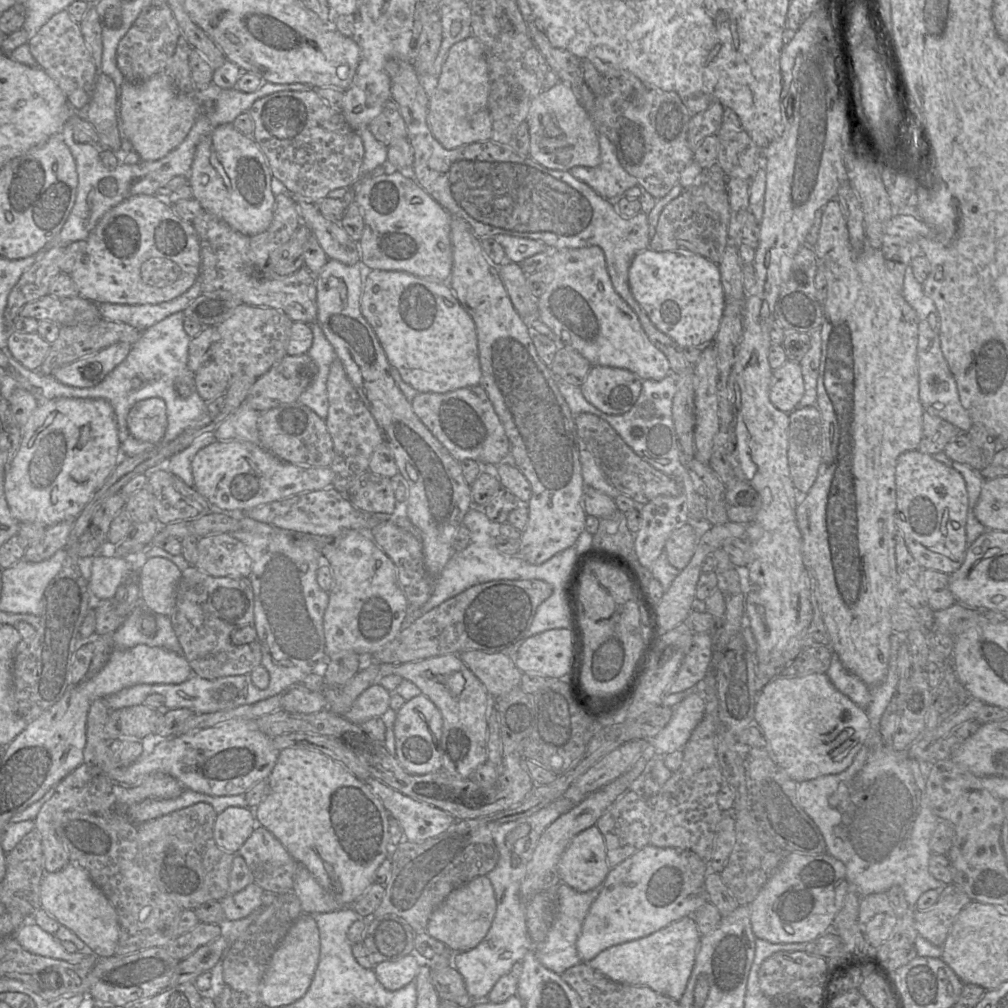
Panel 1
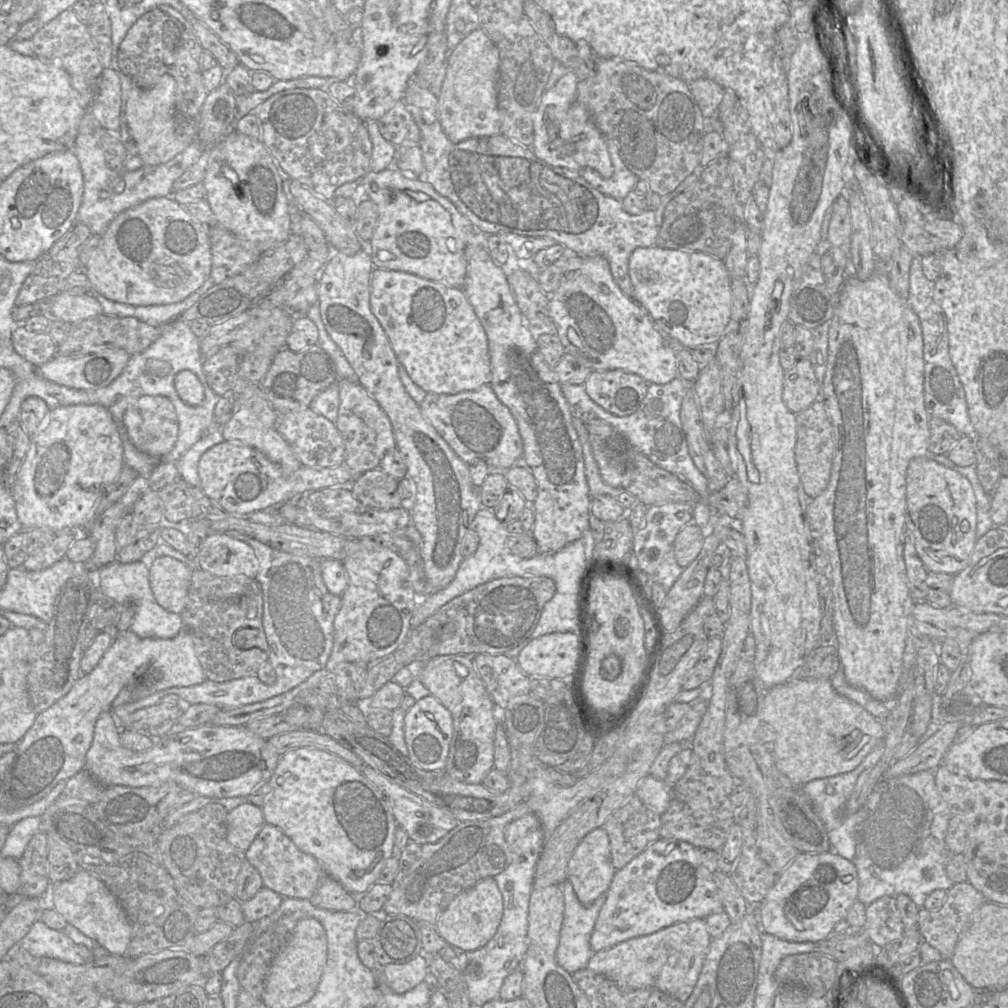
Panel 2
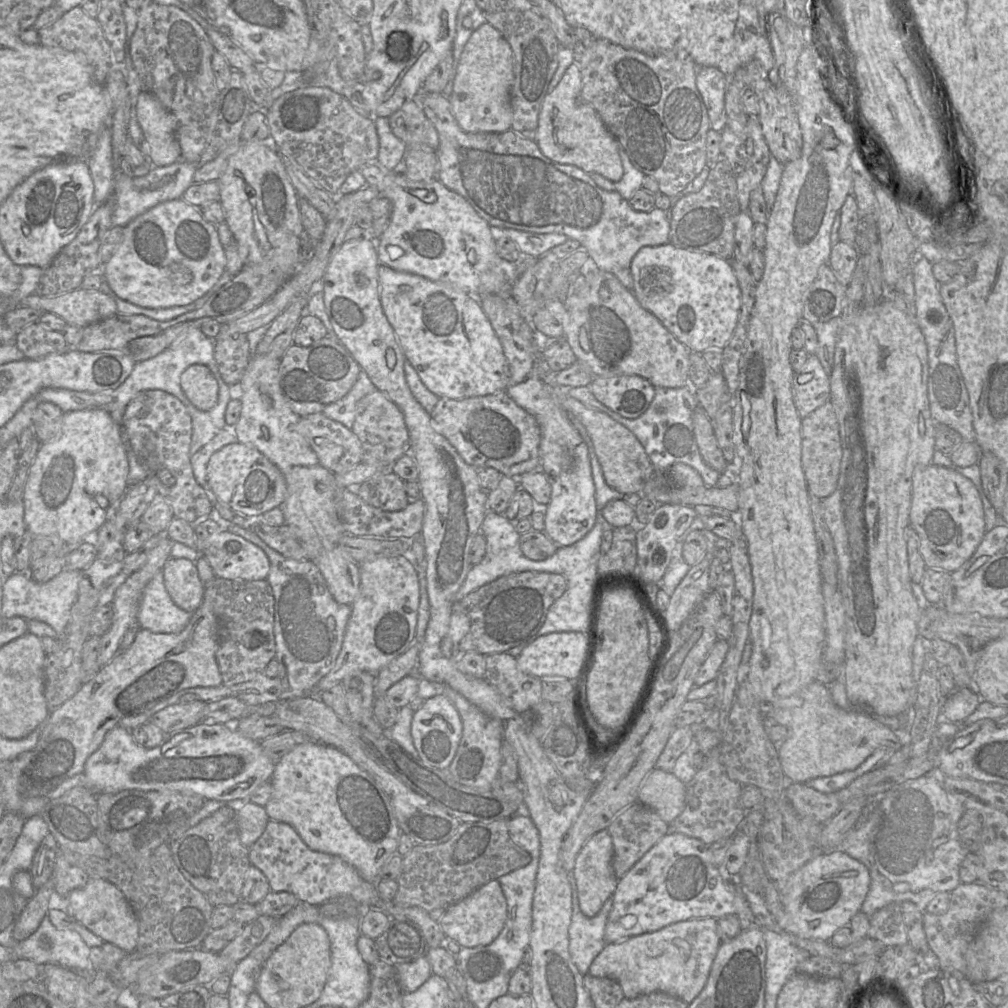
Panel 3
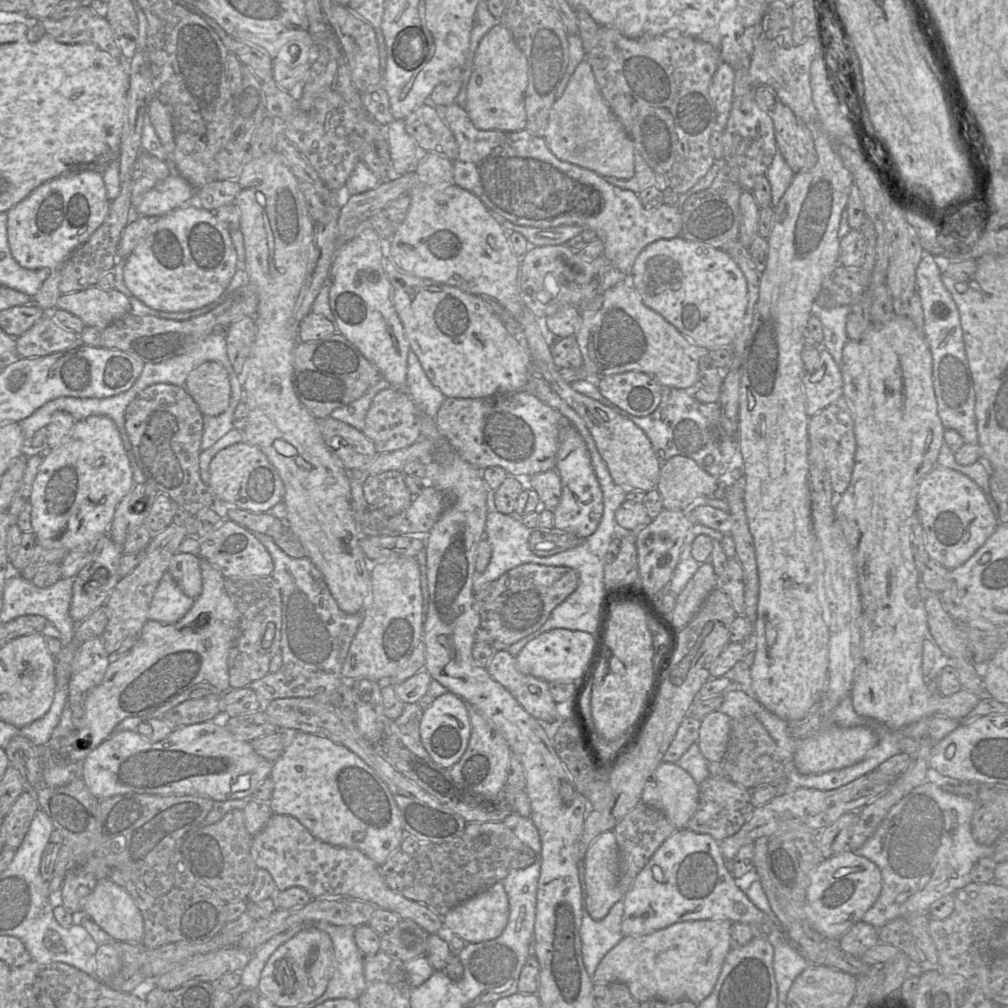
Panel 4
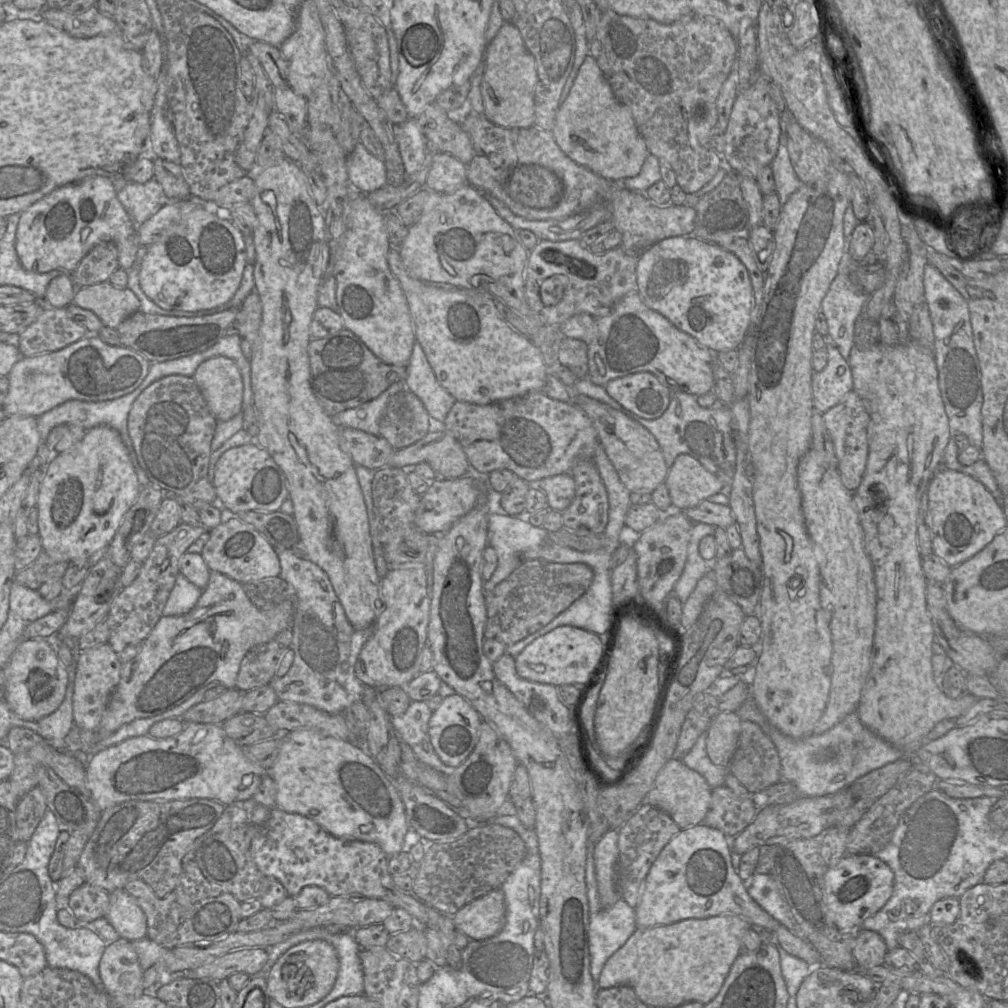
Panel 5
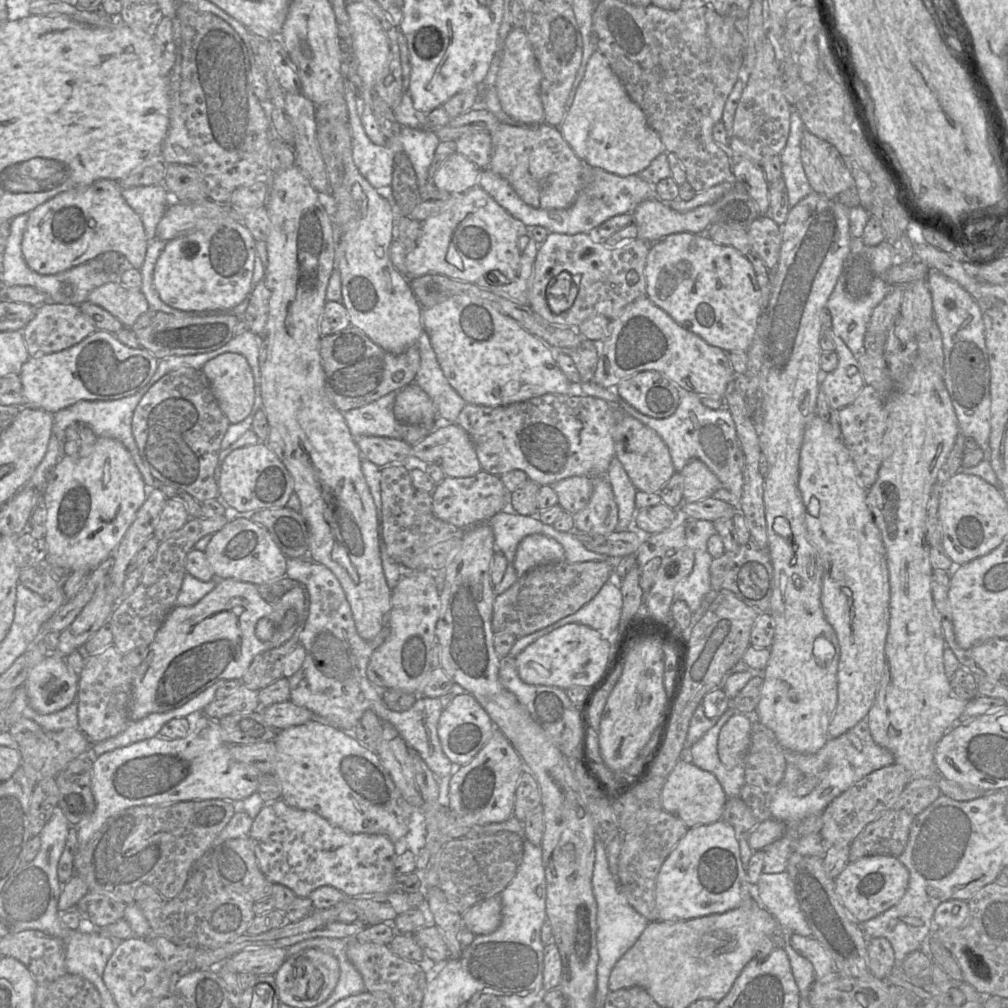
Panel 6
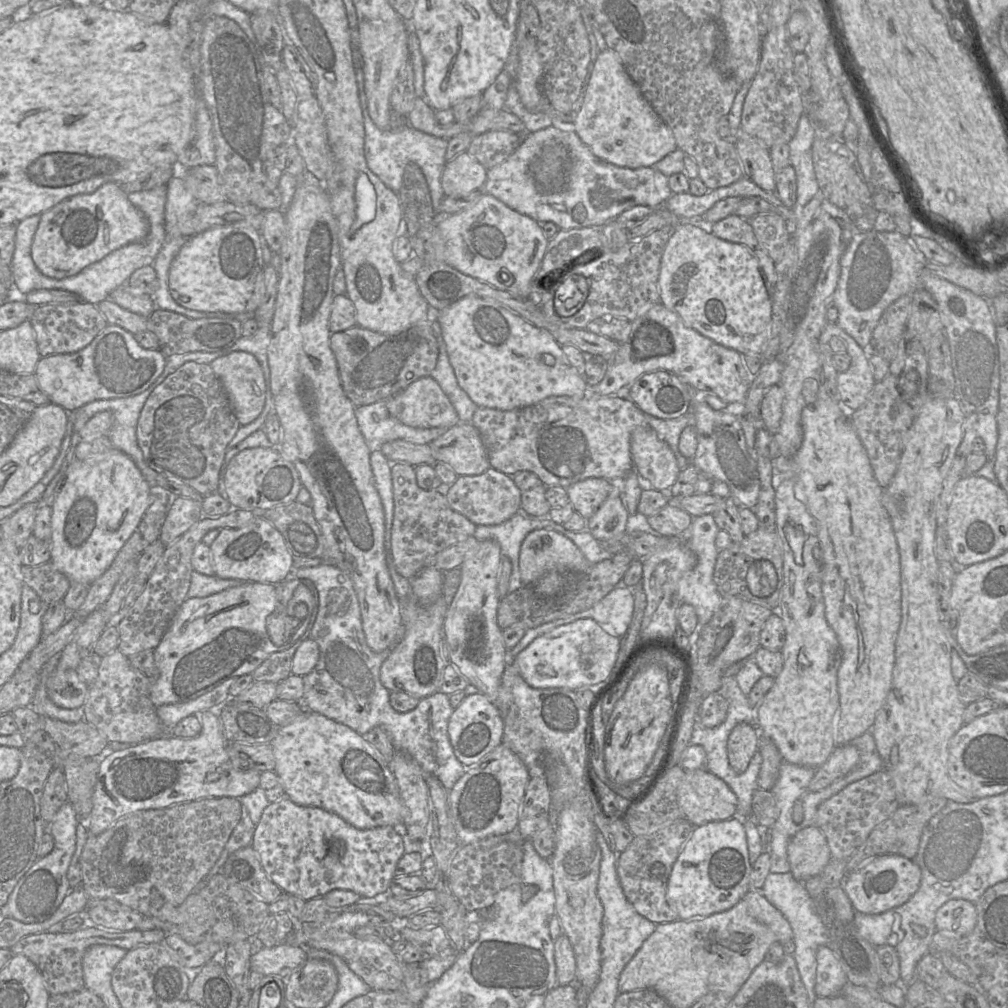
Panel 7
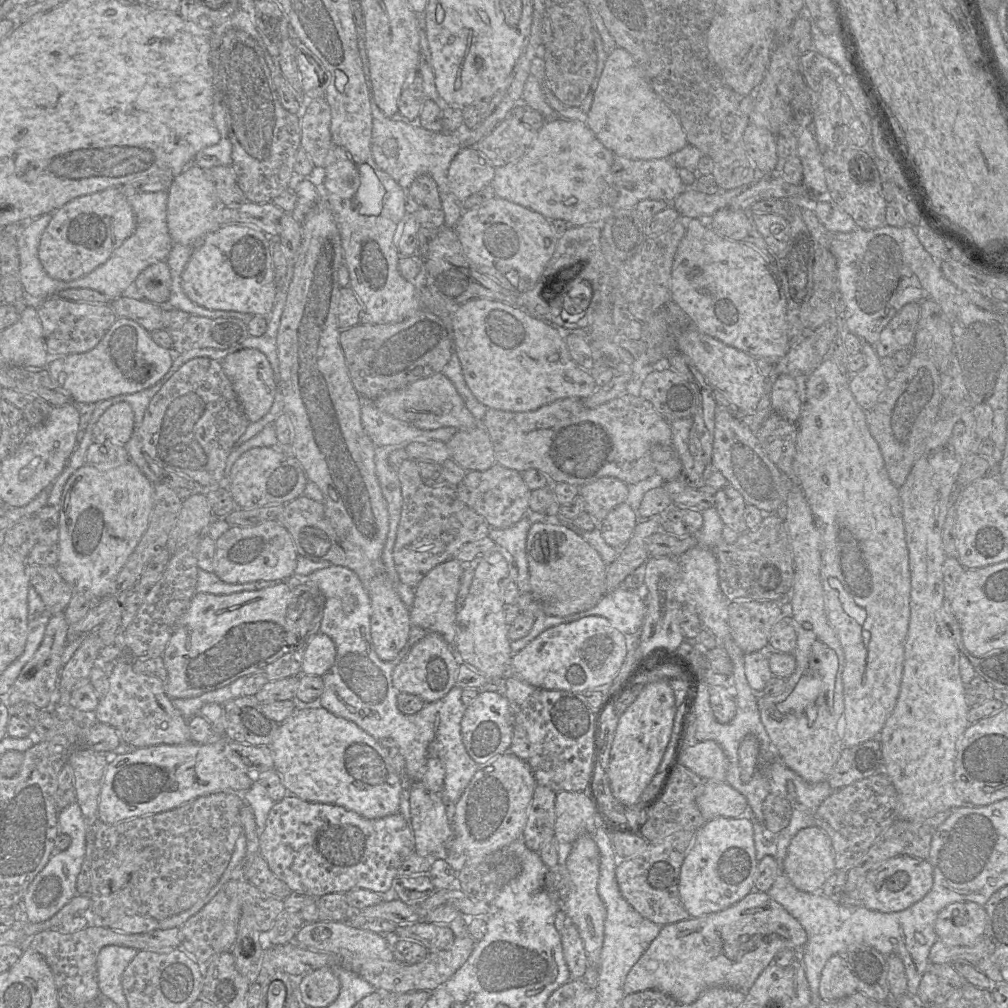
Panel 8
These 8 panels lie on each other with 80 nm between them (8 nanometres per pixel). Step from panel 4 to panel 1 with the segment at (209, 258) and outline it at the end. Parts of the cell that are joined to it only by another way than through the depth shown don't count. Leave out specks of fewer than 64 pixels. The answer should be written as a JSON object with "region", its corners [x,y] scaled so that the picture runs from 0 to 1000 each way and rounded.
{"region":[[[134,193],[121,199],[100,215],[100,217],[97,219],[95,224],[89,230],[85,237],[85,247],[83,252],[74,262],[73,267],[68,271],[68,273],[70,274],[77,286],[78,294],[87,297],[95,302],[103,300],[129,303],[157,302],[172,298],[187,289],[196,277],[198,262],[198,241],[190,221],[186,220],[176,214],[172,210],[170,202],[168,202],[162,197],[159,197],[156,194]]]}

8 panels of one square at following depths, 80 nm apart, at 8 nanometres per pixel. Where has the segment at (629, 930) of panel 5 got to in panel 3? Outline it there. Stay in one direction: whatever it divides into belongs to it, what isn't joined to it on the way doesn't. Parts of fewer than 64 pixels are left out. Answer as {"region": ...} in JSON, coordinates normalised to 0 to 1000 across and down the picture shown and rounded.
{"region":[[[563,866],[567,882],[567,908],[563,922],[564,945],[573,963],[579,967],[589,950],[599,941],[599,924],[604,905],[607,901],[607,889],[598,897],[589,910],[582,910],[575,903],[572,880],[567,866]]]}

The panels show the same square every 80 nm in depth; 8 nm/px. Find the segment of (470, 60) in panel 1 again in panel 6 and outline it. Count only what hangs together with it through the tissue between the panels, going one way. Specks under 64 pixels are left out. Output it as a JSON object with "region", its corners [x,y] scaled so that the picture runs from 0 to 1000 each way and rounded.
{"region":[[[518,28],[505,31],[489,61],[494,62],[491,88],[498,109],[512,122],[532,124],[540,121],[540,108],[536,96],[538,72],[527,42]]]}

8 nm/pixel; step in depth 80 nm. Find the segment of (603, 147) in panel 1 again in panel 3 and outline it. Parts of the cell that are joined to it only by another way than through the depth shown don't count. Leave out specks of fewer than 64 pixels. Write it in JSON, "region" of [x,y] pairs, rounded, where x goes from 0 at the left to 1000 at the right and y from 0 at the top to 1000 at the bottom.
{"region":[[[616,146],[614,148],[614,153],[619,169],[618,176],[615,180],[605,180],[593,172],[586,172],[585,175],[595,187],[601,189],[612,190],[619,197],[624,198],[636,188],[640,174],[626,163]]]}

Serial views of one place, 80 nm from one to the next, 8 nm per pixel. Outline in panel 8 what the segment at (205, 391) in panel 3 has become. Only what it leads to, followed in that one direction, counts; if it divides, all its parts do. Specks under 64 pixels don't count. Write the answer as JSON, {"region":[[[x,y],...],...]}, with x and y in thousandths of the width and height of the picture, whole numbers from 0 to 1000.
{"region":[[[248,345],[231,349],[218,357],[218,360],[247,418],[258,417],[266,410],[275,392],[274,371],[266,355],[259,348]]]}

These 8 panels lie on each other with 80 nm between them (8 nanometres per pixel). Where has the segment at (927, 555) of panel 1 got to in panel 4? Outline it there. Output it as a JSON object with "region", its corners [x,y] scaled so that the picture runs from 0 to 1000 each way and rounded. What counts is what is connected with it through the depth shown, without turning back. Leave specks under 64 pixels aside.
{"region":[[[928,462],[914,476],[910,510],[918,527],[922,554],[945,565],[959,558],[992,521],[970,480],[957,470]]]}

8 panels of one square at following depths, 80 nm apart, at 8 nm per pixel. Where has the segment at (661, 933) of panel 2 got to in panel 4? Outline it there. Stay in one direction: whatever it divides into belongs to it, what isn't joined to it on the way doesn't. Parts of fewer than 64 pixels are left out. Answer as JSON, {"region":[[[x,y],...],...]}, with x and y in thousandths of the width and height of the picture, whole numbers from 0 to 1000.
{"region":[[[714,911],[677,914],[645,927],[620,929],[599,947],[586,972],[589,976],[617,974],[635,994],[683,992],[692,997],[706,985],[725,942],[726,917]]]}

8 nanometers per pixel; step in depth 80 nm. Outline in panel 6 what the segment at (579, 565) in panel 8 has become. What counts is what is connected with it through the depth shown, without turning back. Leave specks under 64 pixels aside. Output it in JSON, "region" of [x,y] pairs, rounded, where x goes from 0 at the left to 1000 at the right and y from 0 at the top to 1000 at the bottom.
{"region":[[[528,530],[515,539],[510,563],[515,573],[534,562],[558,557],[561,547],[555,538],[542,531]]]}

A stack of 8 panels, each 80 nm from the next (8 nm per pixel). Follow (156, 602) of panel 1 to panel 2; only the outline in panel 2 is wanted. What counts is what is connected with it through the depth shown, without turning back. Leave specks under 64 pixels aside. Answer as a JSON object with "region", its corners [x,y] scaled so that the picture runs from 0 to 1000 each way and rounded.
{"region":[[[161,552],[152,556],[148,576],[156,598],[172,608],[180,608],[185,600],[190,564],[180,557]]]}

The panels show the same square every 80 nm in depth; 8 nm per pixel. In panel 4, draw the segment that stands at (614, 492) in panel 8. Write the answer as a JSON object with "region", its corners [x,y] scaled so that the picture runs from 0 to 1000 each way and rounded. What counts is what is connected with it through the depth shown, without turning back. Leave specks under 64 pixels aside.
{"region":[[[552,466],[533,469],[525,474],[521,472],[510,473],[519,480],[520,484],[528,484],[532,487],[537,498],[537,503],[549,507],[555,500],[558,481]]]}

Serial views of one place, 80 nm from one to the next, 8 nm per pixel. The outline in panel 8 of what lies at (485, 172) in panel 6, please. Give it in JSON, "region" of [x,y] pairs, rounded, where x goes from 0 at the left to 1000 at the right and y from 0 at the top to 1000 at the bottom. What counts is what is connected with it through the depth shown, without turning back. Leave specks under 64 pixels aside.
{"region":[[[552,118],[550,120],[541,121],[540,124],[533,130],[533,137],[529,145],[515,158],[508,160],[502,164],[492,166],[490,177],[486,183],[493,195],[502,197],[506,200],[522,205],[526,208],[536,211],[545,218],[559,218],[569,225],[581,224],[586,221],[601,219],[609,211],[631,205],[631,203],[643,197],[668,199],[672,194],[686,188],[680,184],[674,175],[674,168],[667,162],[664,157],[645,158],[645,159],[625,159],[614,155],[608,150],[602,148],[589,134],[586,128],[581,124],[579,119],[563,119]]]}

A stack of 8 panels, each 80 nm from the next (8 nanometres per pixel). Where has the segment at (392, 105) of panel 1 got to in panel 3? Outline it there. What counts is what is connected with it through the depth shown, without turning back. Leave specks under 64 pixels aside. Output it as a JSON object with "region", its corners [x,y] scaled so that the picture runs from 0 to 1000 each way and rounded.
{"region":[[[413,98],[402,102],[385,118],[390,133],[404,144],[423,144],[431,150],[436,146],[435,131]]]}

